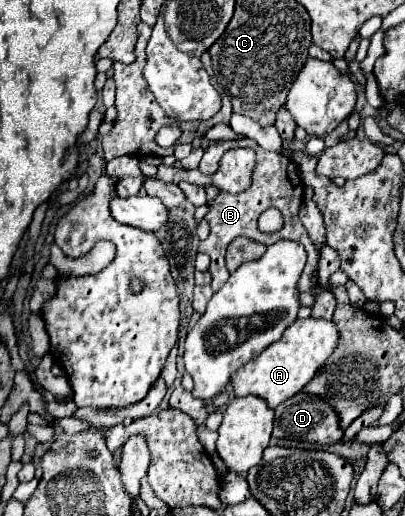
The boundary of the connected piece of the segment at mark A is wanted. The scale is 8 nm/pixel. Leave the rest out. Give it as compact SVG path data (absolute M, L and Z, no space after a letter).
M297 319L293 325L287 327L283 337L269 345L259 357L251 359L247 365L237 369L231 377L231 385L235 391L235 397L245 397L245 395L255 395L265 399L269 409L275 409L279 403L287 401L295 393L311 381L311 377L317 373L317 369L327 361L327 357L335 351L335 345L339 341L339 333L335 329L333 321L323 321L323 319Z

